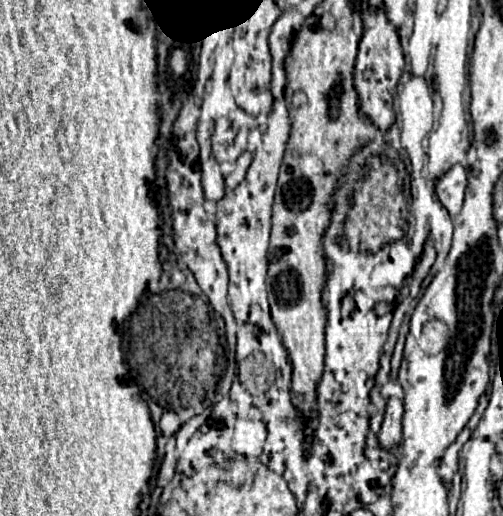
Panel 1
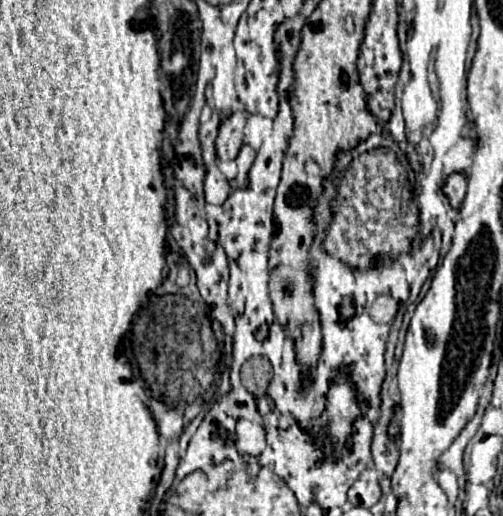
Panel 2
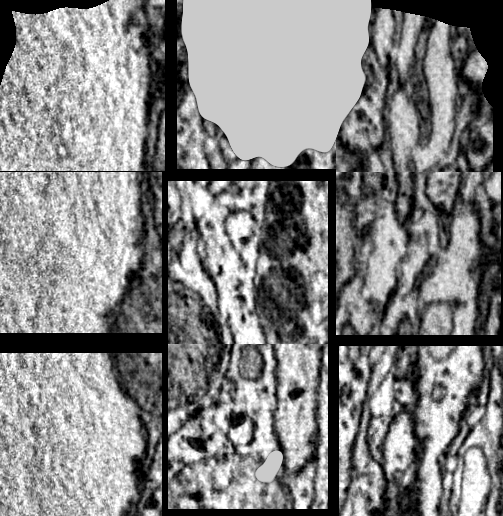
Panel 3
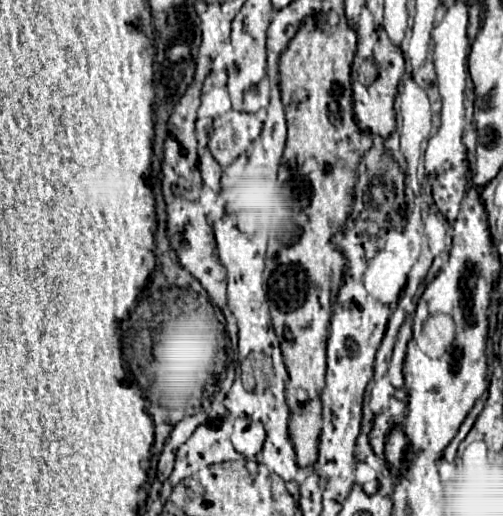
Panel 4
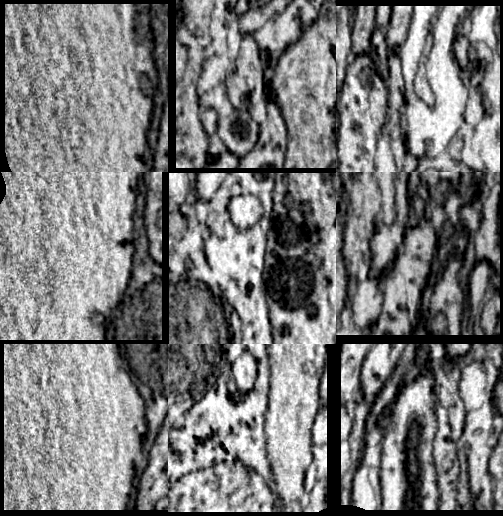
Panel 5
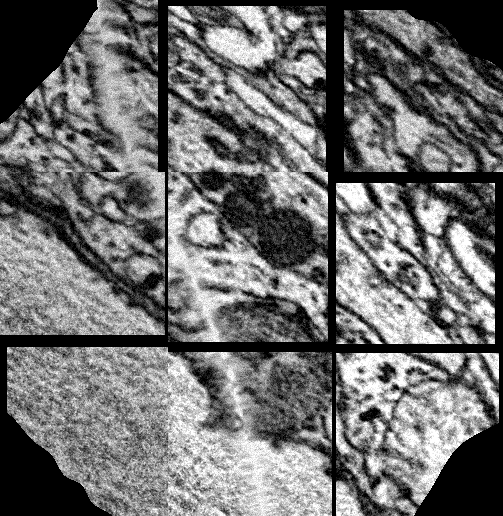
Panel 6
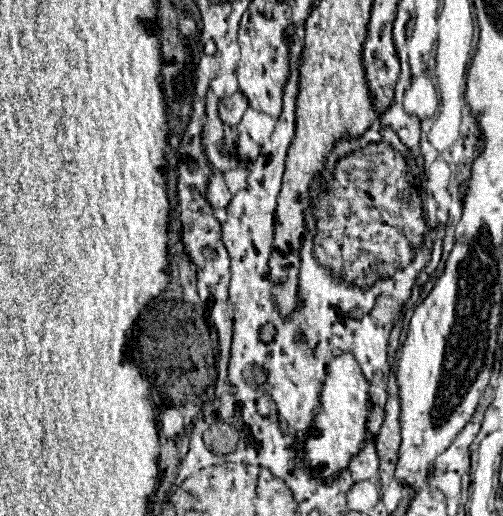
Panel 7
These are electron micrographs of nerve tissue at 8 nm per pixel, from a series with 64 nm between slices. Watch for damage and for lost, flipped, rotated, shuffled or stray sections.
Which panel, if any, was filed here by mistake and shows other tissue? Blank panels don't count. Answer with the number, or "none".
none

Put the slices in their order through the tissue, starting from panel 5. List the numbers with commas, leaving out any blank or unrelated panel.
5, 6, 3, 4, 1, 2, 7

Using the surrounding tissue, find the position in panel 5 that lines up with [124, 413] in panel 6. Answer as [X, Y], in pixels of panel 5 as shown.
[45, 237]

